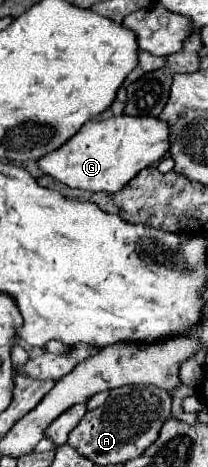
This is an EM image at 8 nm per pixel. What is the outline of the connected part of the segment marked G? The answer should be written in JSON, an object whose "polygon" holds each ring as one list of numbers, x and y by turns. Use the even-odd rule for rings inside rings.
{"polygon":[[113,116,107,120,89,120,67,144,55,154,39,160,39,168,69,188,83,188,91,192,117,192,143,168,161,162,171,148,169,126,161,118,151,116]]}

